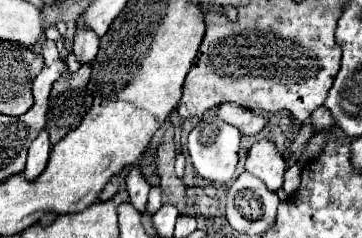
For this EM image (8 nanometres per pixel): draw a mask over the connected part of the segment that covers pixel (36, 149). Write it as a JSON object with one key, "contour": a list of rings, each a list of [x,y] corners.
{"contour":[[[42,130],[38,134],[38,138],[32,142],[30,150],[28,150],[28,160],[26,160],[26,170],[24,170],[24,178],[26,180],[34,182],[44,172],[44,168],[48,164],[50,150],[52,150],[52,144],[50,144],[48,132]]]}

